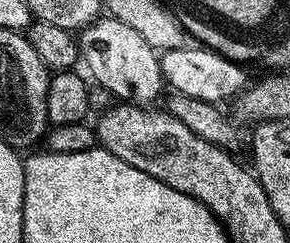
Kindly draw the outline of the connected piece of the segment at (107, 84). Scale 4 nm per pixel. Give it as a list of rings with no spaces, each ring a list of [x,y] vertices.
[[[103,18],[82,29],[81,46],[91,72],[95,75],[94,83],[111,92],[120,101],[151,106],[165,89],[163,70],[156,50],[136,30],[125,26],[124,22]]]

